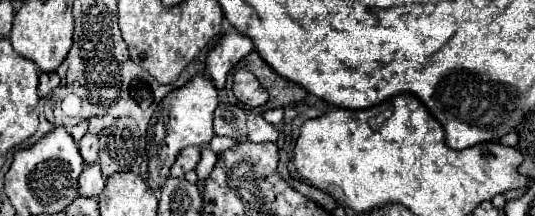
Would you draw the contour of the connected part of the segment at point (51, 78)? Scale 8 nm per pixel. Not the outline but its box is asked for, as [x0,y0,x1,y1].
[38,73,60,97]

